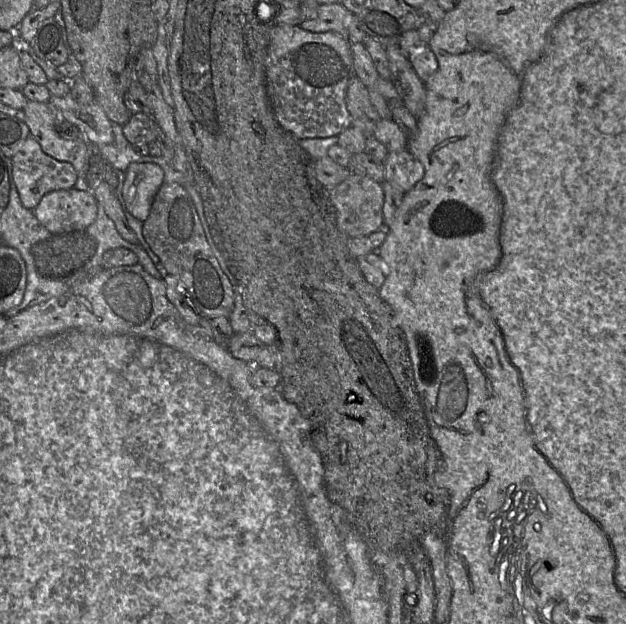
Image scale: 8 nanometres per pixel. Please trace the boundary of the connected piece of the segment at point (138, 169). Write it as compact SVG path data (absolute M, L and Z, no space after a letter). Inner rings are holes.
M130 163L125 171L122 197L126 209L138 220L147 219L154 198L164 183L164 171L155 163Z

